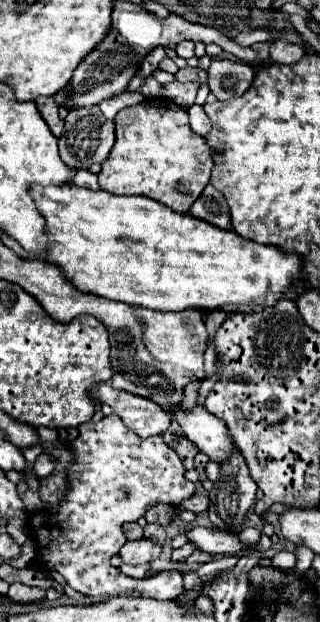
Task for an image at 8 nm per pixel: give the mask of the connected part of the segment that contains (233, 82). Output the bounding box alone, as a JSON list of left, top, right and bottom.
[207,59,255,101]

